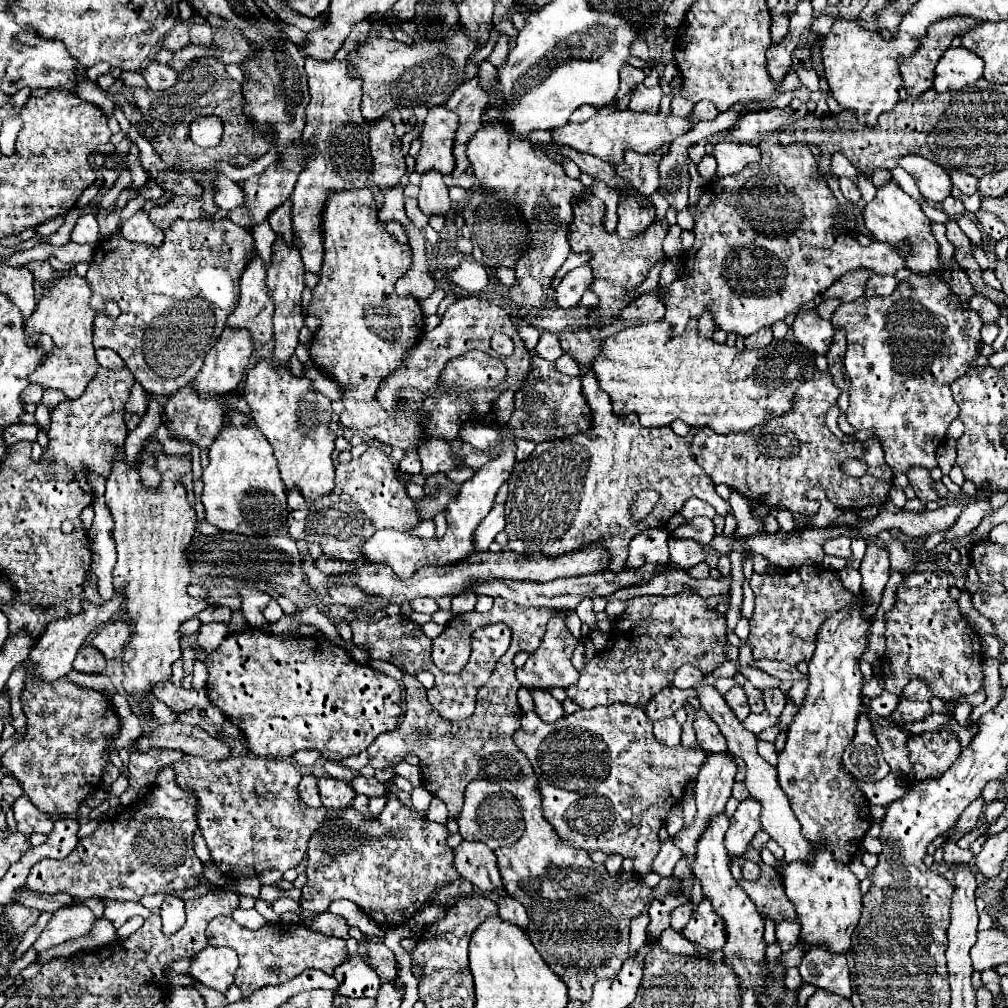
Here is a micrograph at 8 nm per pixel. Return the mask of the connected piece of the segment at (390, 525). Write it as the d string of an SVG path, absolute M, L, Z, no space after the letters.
M370 447L360 459L336 463L336 485L330 495L318 501L306 501L298 489L288 491L288 531L296 541L318 543L328 557L356 563L362 559L362 541L380 529L410 531L420 525L416 501L408 495L402 481L394 475L390 457Z

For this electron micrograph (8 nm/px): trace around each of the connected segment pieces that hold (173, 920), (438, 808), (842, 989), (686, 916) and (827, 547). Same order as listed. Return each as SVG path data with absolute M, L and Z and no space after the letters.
M166 893L166 899L160 907L160 917L162 917L162 931L166 935L176 933L184 921L186 921L186 913L184 913L184 901L176 895L176 893Z
M432 799L430 809L428 809L428 813L426 813L426 819L428 819L428 821L436 821L436 823L446 823L446 819L448 819L448 809L446 809L446 805L444 805L442 801Z
M810 949L798 969L804 983L838 993L842 997L850 997L852 993L846 957L840 953L826 953L826 949Z
M686 903L686 905L680 905L680 907L676 907L674 911L672 911L672 927L676 929L676 931L682 931L682 927L690 921L690 915L692 915L692 905L690 903Z
M836 537L836 539L828 539L824 543L824 551L828 555L836 555L842 559L850 559L852 557L852 549L850 549L850 537Z

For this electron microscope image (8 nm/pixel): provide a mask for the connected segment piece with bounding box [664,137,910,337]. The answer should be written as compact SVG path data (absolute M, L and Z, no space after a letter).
M774 137L760 141L760 149L762 149L762 159L758 163L750 163L746 165L740 173L736 175L726 175L720 177L712 183L708 183L706 189L702 189L702 193L698 195L698 201L694 205L688 207L688 211L694 217L694 233L696 233L696 241L694 245L682 253L682 275L678 277L678 281L674 281L668 289L666 289L666 321L674 327L674 335L680 335L688 323L690 317L700 317L704 313L704 309L712 311L714 321L718 323L720 329L724 329L726 333L736 333L742 337L748 337L752 333L756 333L760 327L770 327L772 323L784 319L790 313L796 313L804 303L814 301L820 293L824 293L838 277L842 277L846 271L854 271L854 269L870 269L876 275L896 275L898 269L904 269L902 261L906 261L906 253L910 251L910 245L902 243L900 249L896 249L894 245L886 245L880 241L872 241L868 247L860 247L856 237L842 233L840 229L834 229L834 217L832 213L838 207L836 197L832 195L832 191L828 189L826 179L822 179L818 175L818 167L816 167L816 159L814 155L808 151L808 147L804 143L792 143L792 145L782 145L780 141L776 141Z

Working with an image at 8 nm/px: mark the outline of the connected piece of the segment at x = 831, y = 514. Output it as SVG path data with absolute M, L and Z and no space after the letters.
M826 499L820 501L820 511L812 517L814 519L814 527L828 527L832 525L838 517L842 515L842 511L838 507L834 507L832 503L828 503Z

